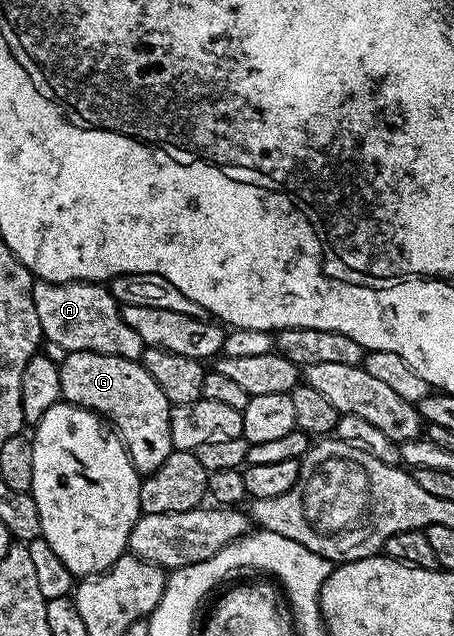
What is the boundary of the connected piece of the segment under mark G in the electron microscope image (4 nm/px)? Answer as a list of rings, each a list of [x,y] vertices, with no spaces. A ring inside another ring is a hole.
[[[78,351],[68,353],[65,361],[59,362],[60,366],[60,395],[69,405],[76,405],[79,409],[89,409],[91,413],[98,413],[105,421],[111,423],[124,447],[128,451],[128,458],[137,474],[147,475],[152,473],[162,463],[166,463],[168,456],[173,453],[172,440],[170,439],[170,406],[166,395],[162,395],[162,387],[150,379],[140,361],[122,359],[105,353],[91,353]]]

